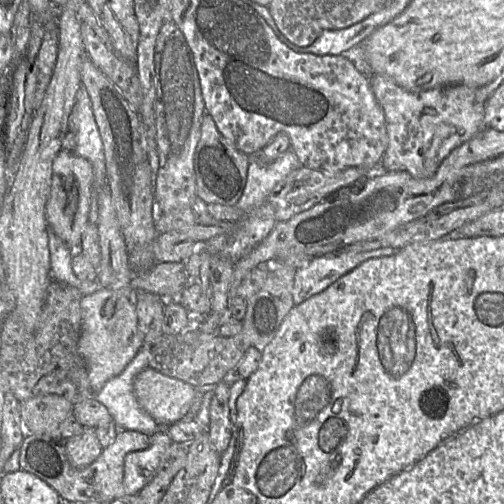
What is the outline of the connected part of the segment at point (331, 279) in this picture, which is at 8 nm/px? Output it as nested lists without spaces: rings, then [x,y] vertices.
[[[382,247],[376,250],[366,252],[332,253],[329,255],[313,257],[309,264],[296,271],[293,286],[294,305],[299,305],[310,297],[324,291],[340,277],[350,272],[361,263],[372,258],[392,256],[398,252],[398,249],[401,248]]]

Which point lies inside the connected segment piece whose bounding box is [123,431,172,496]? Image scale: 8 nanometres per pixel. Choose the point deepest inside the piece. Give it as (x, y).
(140, 467)

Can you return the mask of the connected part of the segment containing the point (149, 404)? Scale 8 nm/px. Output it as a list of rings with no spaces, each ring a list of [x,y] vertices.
[[[149,366],[135,376],[133,390],[140,407],[165,427],[187,419],[196,394],[193,385],[165,376]]]

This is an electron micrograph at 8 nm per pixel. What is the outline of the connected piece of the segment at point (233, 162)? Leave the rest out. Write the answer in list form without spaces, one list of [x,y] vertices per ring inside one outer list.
[[[205,113],[200,129],[200,140],[194,155],[196,195],[202,205],[235,206],[241,198],[248,176],[250,156],[236,148],[218,130],[209,113]]]

